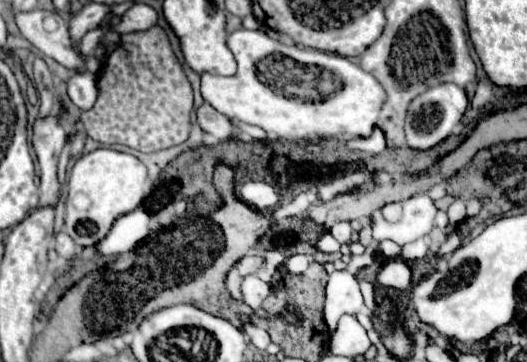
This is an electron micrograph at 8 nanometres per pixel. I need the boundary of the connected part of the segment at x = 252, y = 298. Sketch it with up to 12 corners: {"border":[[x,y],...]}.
{"border":[[247,275],[241,283],[243,301],[259,309],[271,285],[257,275]]}

